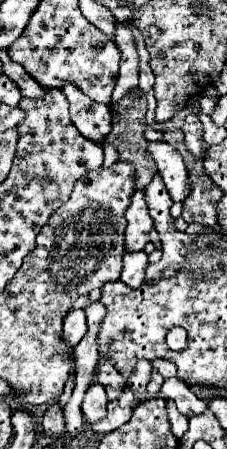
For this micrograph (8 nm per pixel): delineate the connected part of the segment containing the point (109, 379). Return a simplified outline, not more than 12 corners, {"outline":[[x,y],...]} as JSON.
{"outline":[[114,365],[98,367],[98,383],[108,401],[116,401],[126,389],[126,379]]}

